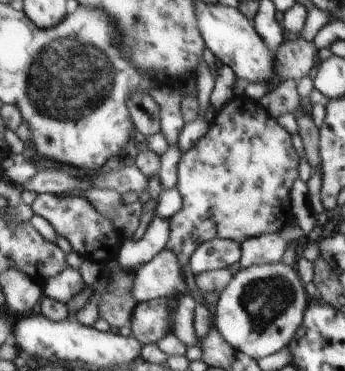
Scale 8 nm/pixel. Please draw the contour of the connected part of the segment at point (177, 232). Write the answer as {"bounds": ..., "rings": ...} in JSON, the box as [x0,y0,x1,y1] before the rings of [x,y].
{"bounds":[167,94,296,266],"rings":[[[244,94],[230,100],[222,110],[216,112],[208,134],[192,150],[184,152],[177,167],[177,188],[183,197],[182,210],[170,221],[170,242],[167,248],[173,250],[183,266],[202,244],[215,238],[243,243],[261,234],[278,232],[288,218],[290,198],[288,190],[296,180],[296,152],[290,142],[290,134],[276,119],[270,118],[265,108]]]}

